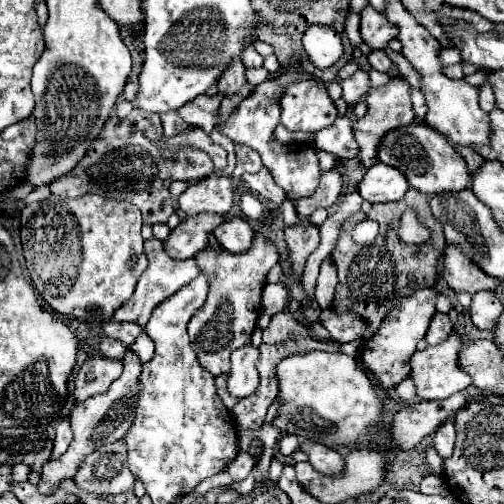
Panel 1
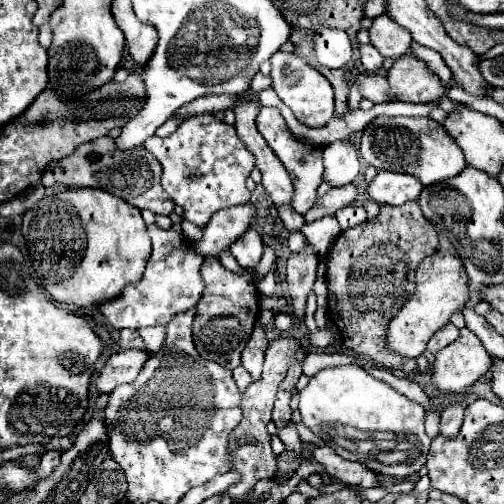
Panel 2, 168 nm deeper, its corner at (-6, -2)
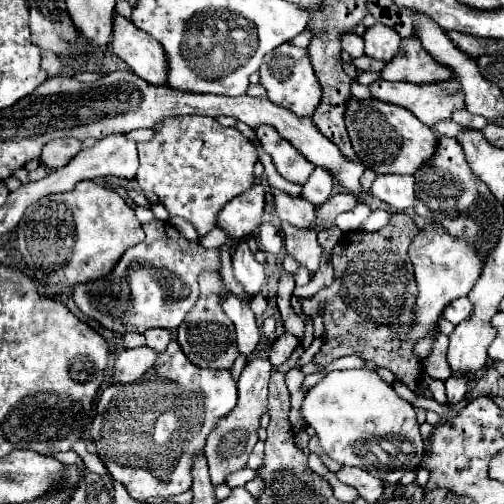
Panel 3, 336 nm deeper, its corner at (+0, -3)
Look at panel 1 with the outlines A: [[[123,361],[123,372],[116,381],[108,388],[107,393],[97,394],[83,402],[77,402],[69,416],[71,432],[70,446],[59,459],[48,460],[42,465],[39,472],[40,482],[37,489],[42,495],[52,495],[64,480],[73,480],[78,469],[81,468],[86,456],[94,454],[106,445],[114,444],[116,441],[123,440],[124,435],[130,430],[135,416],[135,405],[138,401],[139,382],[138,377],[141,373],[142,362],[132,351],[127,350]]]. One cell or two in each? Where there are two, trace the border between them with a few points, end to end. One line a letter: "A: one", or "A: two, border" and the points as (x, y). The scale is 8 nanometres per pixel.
A: one

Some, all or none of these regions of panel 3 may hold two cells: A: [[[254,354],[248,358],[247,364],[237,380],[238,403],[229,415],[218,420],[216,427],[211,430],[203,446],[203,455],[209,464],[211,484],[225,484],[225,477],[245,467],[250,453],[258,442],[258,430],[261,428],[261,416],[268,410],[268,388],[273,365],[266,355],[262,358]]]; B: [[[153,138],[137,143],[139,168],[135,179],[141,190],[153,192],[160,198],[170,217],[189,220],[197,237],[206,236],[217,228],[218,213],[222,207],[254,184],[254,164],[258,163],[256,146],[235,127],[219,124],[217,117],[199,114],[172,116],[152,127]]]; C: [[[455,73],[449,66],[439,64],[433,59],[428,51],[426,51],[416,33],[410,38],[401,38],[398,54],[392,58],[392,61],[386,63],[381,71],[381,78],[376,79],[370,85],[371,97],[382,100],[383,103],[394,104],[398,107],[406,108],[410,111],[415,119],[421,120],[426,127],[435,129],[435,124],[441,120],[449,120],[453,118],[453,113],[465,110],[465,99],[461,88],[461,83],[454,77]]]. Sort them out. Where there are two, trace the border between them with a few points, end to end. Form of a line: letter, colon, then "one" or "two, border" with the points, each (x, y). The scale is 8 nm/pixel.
A: one
B: one
C: two, border (453, 75), (448, 79), (422, 83), (390, 81), (381, 77)

